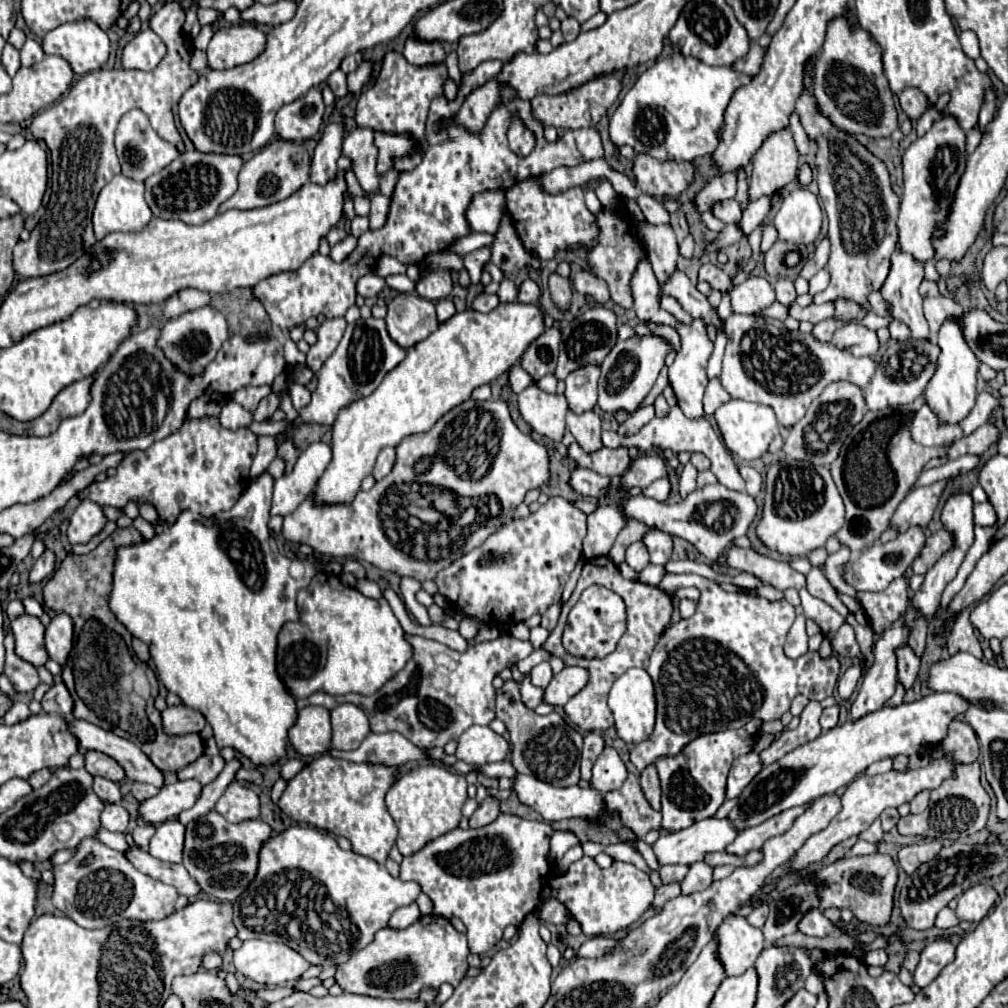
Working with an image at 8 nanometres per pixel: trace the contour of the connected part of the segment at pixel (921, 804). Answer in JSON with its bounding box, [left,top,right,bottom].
[909,791,929,813]

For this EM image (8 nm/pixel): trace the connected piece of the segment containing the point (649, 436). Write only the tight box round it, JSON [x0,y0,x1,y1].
[601,407,745,491]

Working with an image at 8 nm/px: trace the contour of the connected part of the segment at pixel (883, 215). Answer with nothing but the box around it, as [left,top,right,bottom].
[797,79,899,311]

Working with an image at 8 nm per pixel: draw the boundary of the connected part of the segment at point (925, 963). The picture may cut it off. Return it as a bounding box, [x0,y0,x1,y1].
[913,939,955,987]

